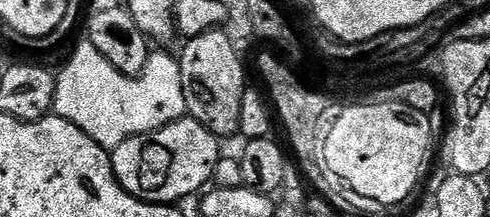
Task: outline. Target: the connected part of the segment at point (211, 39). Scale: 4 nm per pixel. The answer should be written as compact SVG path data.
M218 27L209 29L198 37L190 37L184 42L185 50L179 53L184 112L203 123L203 127L207 127L207 131L211 131L218 139L236 138L240 134L239 107L247 88L245 65L241 62L240 55L233 50L233 41L225 31Z

